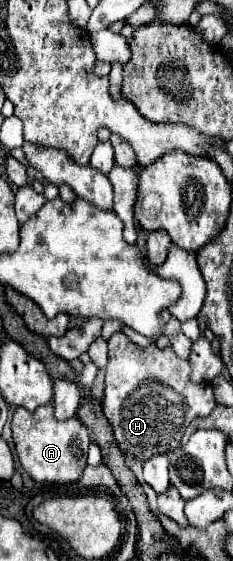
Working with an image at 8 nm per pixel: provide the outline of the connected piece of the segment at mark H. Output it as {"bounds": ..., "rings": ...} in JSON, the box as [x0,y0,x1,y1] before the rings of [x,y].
{"bounds":[102,332,216,460],"rings":[[[116,332],[108,340],[108,354],[110,354],[110,360],[106,366],[106,390],[104,390],[102,410],[114,428],[114,438],[122,448],[122,452],[132,454],[138,460],[148,460],[150,456],[166,454],[174,450],[180,444],[180,438],[188,428],[188,424],[198,416],[208,416],[216,406],[212,386],[192,384],[188,378],[190,376],[188,360],[178,360],[172,348],[160,350],[154,344],[140,348],[138,344],[130,342],[128,336],[124,336],[122,332]]]}

